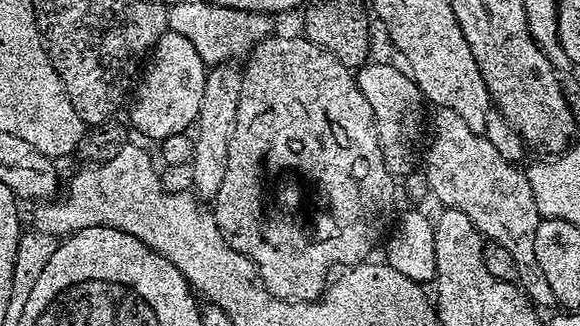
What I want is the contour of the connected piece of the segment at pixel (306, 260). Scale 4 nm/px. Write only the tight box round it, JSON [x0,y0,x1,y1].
[212,34,396,300]

